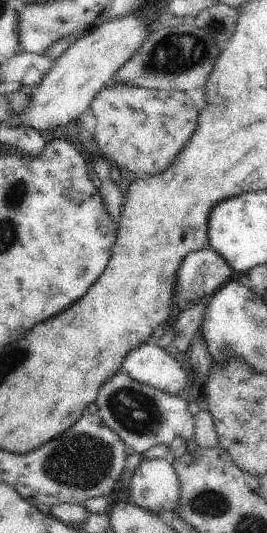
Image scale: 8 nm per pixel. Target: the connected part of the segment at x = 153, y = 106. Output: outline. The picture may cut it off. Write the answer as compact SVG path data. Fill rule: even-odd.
M126 82L101 89L90 106L97 119L95 141L103 157L117 163L124 171L143 177L168 169L190 139L199 114L186 92L139 88Z

